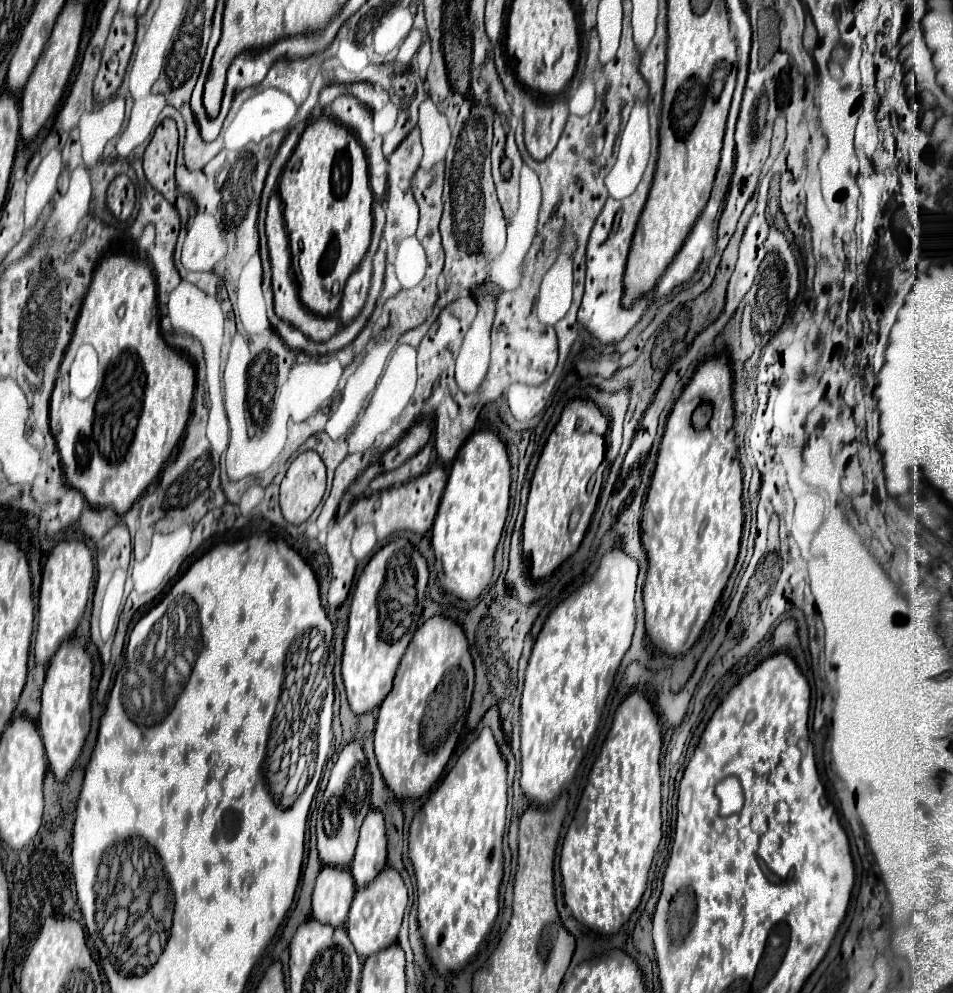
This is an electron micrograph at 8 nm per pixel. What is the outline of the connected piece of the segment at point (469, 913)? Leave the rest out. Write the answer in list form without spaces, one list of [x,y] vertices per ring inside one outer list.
[[[483,728],[477,740],[459,756],[439,788],[415,814],[409,830],[409,858],[417,878],[417,920],[427,956],[439,974],[459,972],[479,950],[499,914],[499,886],[503,878],[501,840],[507,808],[507,762],[503,760],[491,728]]]

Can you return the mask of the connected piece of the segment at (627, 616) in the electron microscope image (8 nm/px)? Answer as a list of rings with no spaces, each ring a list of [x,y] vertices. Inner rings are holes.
[[[615,548],[611,554],[605,554],[591,582],[585,582],[549,614],[541,634],[535,640],[525,670],[525,686],[521,696],[521,790],[541,806],[557,800],[563,786],[573,780],[583,754],[597,730],[617,668],[631,644],[635,628],[633,596],[637,572],[639,564],[623,550]]]

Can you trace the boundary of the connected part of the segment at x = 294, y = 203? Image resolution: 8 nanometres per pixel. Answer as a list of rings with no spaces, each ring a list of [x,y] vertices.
[[[327,116],[309,124],[283,170],[279,196],[289,244],[297,244],[301,252],[301,302],[313,314],[333,316],[341,304],[341,290],[363,260],[373,232],[367,158],[357,138]]]

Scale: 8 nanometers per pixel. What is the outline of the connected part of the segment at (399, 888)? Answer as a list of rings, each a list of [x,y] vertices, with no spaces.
[[[385,866],[383,872],[379,872],[379,876],[369,886],[357,890],[345,928],[361,958],[367,958],[397,942],[405,908],[407,908],[407,888],[399,872],[391,866]]]

